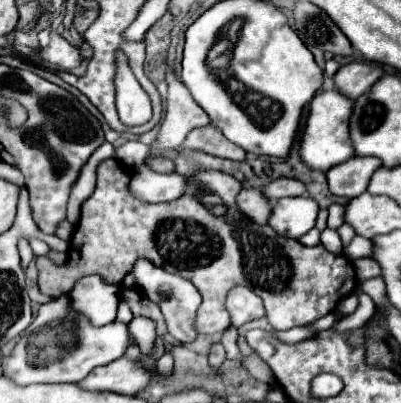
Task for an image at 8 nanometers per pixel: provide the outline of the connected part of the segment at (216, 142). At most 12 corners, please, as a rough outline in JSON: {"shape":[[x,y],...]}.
{"shape":[[214,124],[194,128],[184,148],[202,150],[220,158],[244,160],[246,152],[226,140]]}

